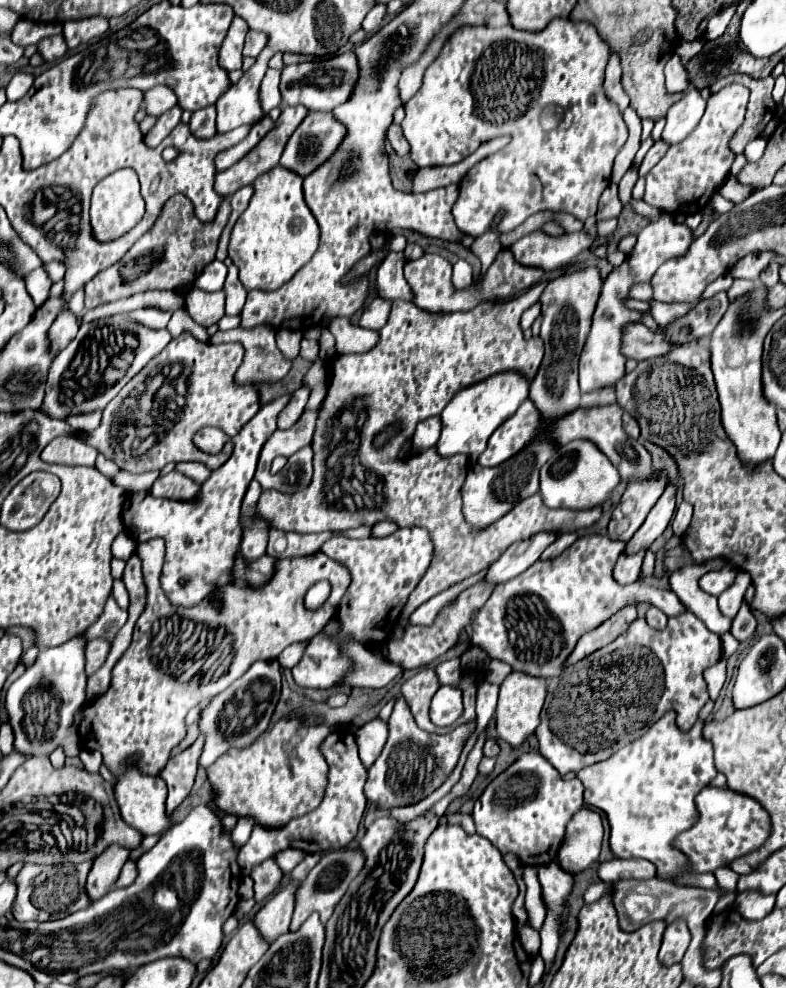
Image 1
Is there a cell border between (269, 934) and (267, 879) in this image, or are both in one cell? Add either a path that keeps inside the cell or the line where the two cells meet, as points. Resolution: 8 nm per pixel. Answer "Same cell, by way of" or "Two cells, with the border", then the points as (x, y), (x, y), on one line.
Two cells, with the border (260, 906), (263, 904), (263, 902), (266, 902), (273, 894), (275, 894), (275, 892), (277, 892), (277, 890), (279, 890), (279, 888), (283, 885)

